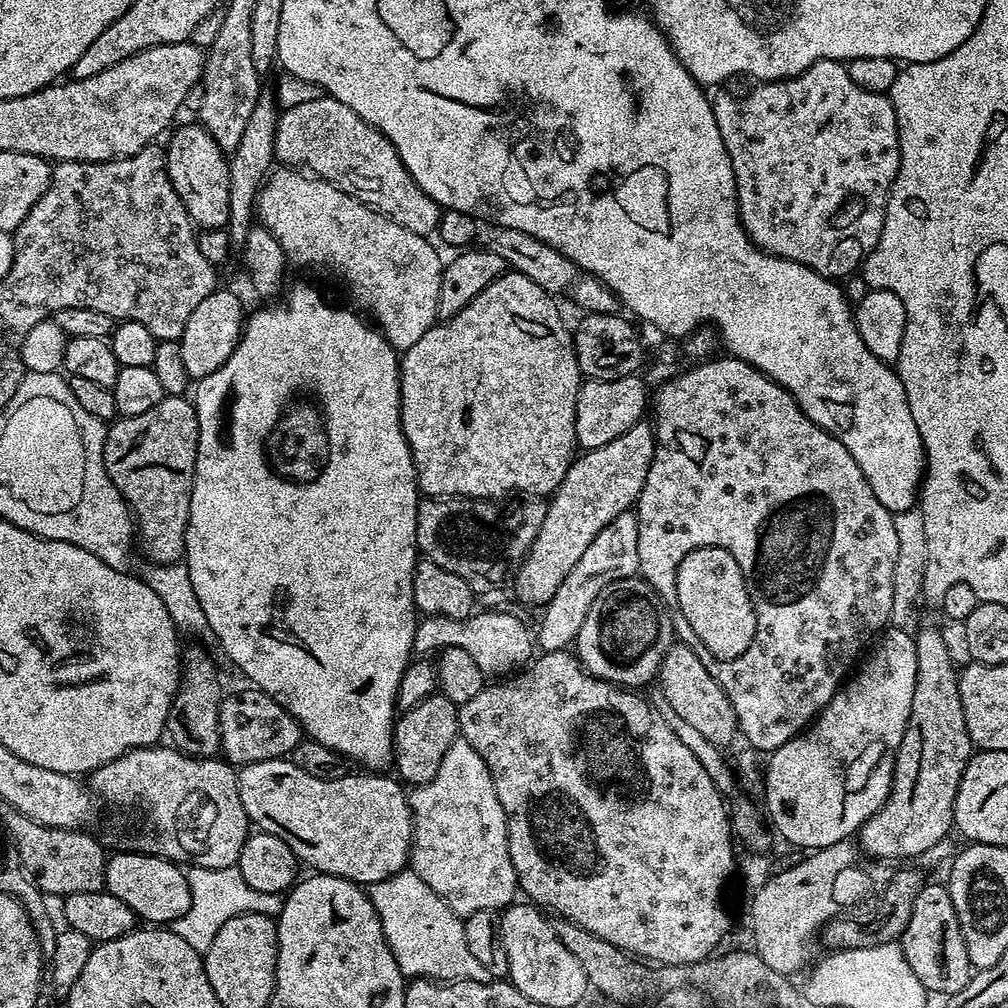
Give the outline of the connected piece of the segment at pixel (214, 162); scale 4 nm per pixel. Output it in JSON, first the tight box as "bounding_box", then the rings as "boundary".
{"bounding_box":[166,122,230,229],"boundary":[[[196,122],[178,129],[166,143],[168,177],[197,229],[227,229],[230,218],[228,161],[229,157],[221,151],[214,138],[210,138],[208,131]]]}

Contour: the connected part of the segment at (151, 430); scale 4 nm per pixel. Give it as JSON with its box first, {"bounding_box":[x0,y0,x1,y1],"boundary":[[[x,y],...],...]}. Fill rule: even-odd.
{"bounding_box":[104,395,198,565],"boundary":[[[165,395],[158,406],[146,414],[120,416],[107,425],[104,433],[104,465],[106,474],[122,494],[134,513],[134,528],[138,533],[138,548],[153,565],[174,564],[184,555],[186,526],[190,518],[190,494],[194,490],[194,470],[198,450],[198,418],[195,403],[187,395]]]}

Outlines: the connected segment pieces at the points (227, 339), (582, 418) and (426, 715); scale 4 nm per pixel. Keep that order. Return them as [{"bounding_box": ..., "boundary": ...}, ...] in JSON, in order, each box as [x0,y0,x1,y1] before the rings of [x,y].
[{"bounding_box":[180,286,246,382],"boundary":[[[224,286],[217,287],[202,303],[190,314],[186,321],[186,330],[180,335],[180,349],[182,350],[182,363],[186,366],[189,381],[199,382],[203,376],[214,374],[234,354],[236,344],[240,341],[240,334],[244,331],[246,311],[244,304],[232,292],[227,292]]]},{"bounding_box":[576,375,650,450],"boundary":[[[639,375],[623,376],[617,380],[585,379],[580,386],[576,403],[576,443],[587,450],[606,446],[606,442],[614,442],[630,426],[634,426],[645,415],[644,407],[649,407],[650,392],[644,389]]]},{"bounding_box":[392,694,459,786],"boundary":[[[443,694],[427,696],[412,708],[403,709],[392,729],[395,775],[408,786],[430,782],[438,774],[438,766],[442,766],[442,758],[446,758],[446,750],[450,750],[459,731],[458,706]]]}]

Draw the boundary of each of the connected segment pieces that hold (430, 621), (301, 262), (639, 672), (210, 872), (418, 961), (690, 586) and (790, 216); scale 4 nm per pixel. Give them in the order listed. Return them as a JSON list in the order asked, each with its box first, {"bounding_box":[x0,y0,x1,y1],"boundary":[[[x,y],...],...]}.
[{"bounding_box":[412,612,534,678],"boundary":[[[474,612],[466,619],[452,619],[445,616],[427,616],[423,617],[416,625],[414,630],[414,642],[412,651],[416,654],[428,654],[424,652],[435,653],[442,648],[450,646],[462,646],[474,662],[478,662],[478,670],[482,670],[485,677],[488,678],[508,678],[521,671],[533,659],[534,656],[534,636],[523,622],[512,614],[504,612]]]},{"bounding_box":[255,166,442,354],"boundary":[[[292,166],[277,167],[267,177],[259,191],[255,211],[262,227],[278,238],[278,246],[282,246],[285,261],[289,265],[297,264],[300,268],[325,268],[333,272],[344,283],[349,298],[357,304],[355,307],[365,308],[360,309],[365,313],[372,312],[371,319],[397,353],[403,354],[410,346],[414,346],[414,342],[418,342],[418,338],[422,338],[422,334],[426,334],[426,330],[437,323],[442,259],[431,244],[431,239],[406,230],[389,216],[338,190],[338,186],[327,184],[325,180]]]},{"bounding_box":[574,574,673,690],"boundary":[[[637,574],[618,582],[610,582],[610,586],[606,586],[606,590],[602,590],[602,594],[594,598],[594,606],[590,606],[586,622],[582,622],[582,630],[578,630],[576,635],[574,655],[591,676],[618,684],[622,688],[640,690],[643,689],[643,684],[648,684],[651,680],[653,683],[659,677],[662,658],[673,643],[672,612],[662,602],[654,586],[650,586],[650,582]]]},{"bounding_box":[170,866,284,954],"boundary":[[[194,866],[187,873],[191,894],[190,910],[182,918],[176,919],[170,927],[172,932],[185,939],[201,954],[210,948],[214,936],[230,918],[246,912],[257,912],[275,918],[279,916],[284,905],[284,896],[281,893],[262,893],[261,890],[254,890],[248,886],[236,866],[224,869]]]},{"bounding_box":[367,870,489,982],"boundary":[[[411,870],[399,872],[382,882],[371,885],[367,889],[367,894],[380,916],[384,937],[394,954],[394,962],[398,962],[400,973],[404,977],[427,978],[433,982],[453,980],[486,982],[489,980],[486,966],[482,966],[482,962],[478,962],[478,958],[474,958],[474,954],[470,954],[466,946],[464,920],[456,916],[454,910],[450,910],[450,906],[446,906],[446,902],[442,902],[442,898],[438,898],[438,894],[434,894],[434,890],[430,890],[430,886],[426,886],[422,878],[418,878],[418,874],[414,874]]]},{"bounding_box":[675,547,757,661],"boundary":[[[722,547],[695,548],[679,563],[675,584],[677,609],[698,634],[701,647],[724,661],[746,652],[757,632],[757,616],[741,567],[729,551]]]},{"bounding_box":[712,60,900,278],"boundary":[[[819,60],[802,74],[789,76],[787,80],[760,82],[752,87],[756,88],[750,89],[745,96],[731,96],[728,92],[720,92],[712,100],[714,122],[718,122],[718,134],[722,134],[722,142],[726,146],[734,170],[736,204],[740,208],[740,220],[748,232],[748,239],[753,240],[756,247],[761,248],[763,252],[793,260],[802,266],[810,266],[810,270],[823,276],[841,278],[840,276],[850,275],[855,268],[857,271],[863,265],[864,257],[876,248],[884,225],[888,192],[892,189],[892,183],[900,169],[898,122],[891,100],[885,94],[870,93],[869,90],[855,85],[847,67],[839,60]]]}]

